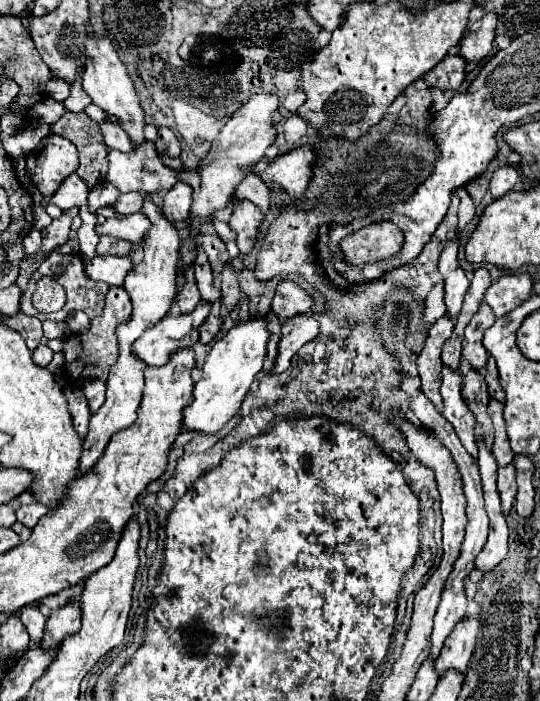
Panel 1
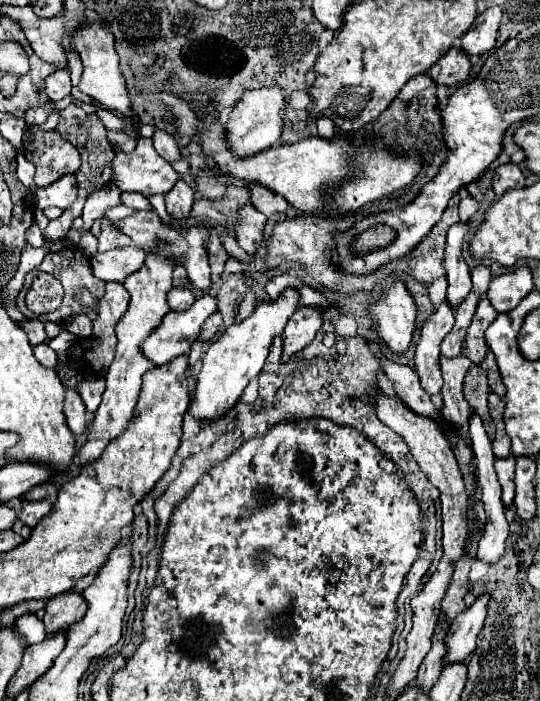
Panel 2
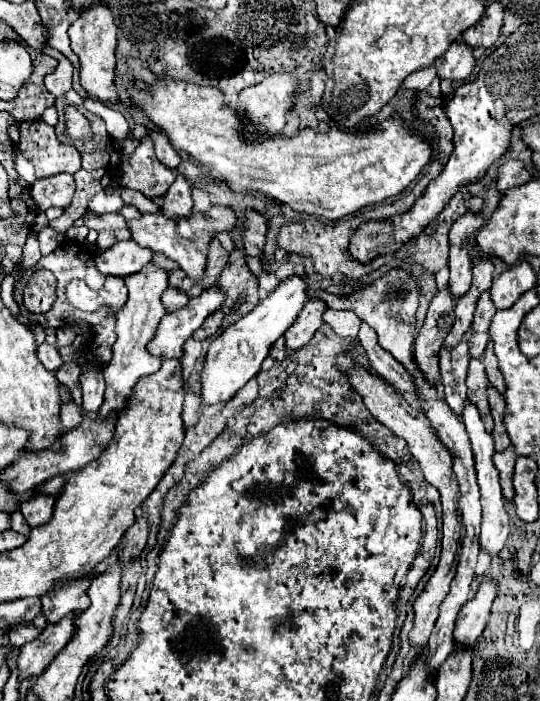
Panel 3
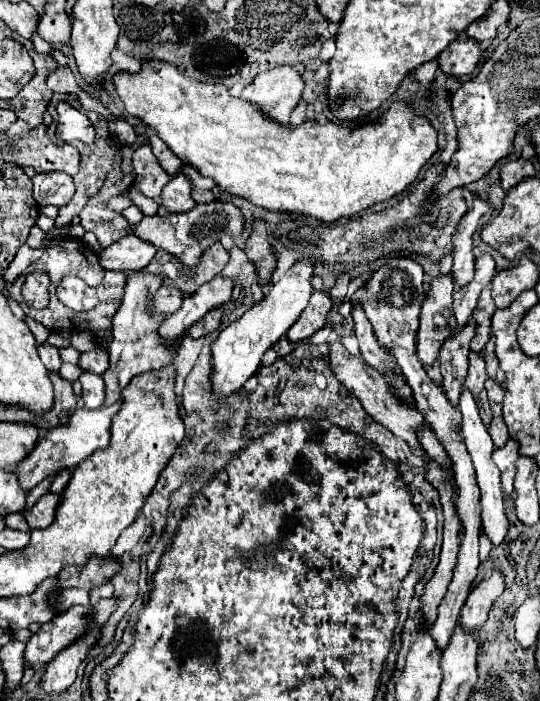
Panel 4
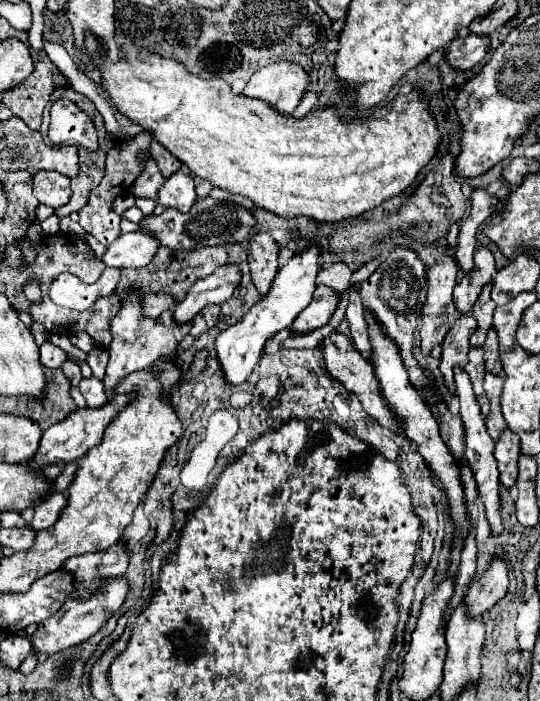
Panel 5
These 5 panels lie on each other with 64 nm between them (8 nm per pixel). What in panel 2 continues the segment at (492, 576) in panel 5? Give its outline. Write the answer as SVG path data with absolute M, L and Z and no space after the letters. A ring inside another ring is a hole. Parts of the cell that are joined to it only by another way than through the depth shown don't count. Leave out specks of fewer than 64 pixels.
M480 594L472 606L452 620L446 636L448 654L444 662L464 662L476 650L476 638L488 616L488 600L486 594Z

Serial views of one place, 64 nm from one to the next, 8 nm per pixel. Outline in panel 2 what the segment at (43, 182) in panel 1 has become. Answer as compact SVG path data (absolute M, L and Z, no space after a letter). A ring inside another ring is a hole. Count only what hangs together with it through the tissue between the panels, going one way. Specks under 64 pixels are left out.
M56 130L36 132L32 142L26 146L26 152L28 158L36 164L34 182L38 188L52 184L64 174L74 174L80 168L78 150L70 142L66 142Z

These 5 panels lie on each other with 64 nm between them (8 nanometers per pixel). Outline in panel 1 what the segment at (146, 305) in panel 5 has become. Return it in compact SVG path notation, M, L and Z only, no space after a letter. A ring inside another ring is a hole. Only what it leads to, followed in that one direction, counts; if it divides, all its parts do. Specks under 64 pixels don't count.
M186 282L184 286L180 286L180 290L176 292L176 306L180 308L182 314L192 312L192 308L196 308L196 304L200 302L200 292L196 288L196 282Z

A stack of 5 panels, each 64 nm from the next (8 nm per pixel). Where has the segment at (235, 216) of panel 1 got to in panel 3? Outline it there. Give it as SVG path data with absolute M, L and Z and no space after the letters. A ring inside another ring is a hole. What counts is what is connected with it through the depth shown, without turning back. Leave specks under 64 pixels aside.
M256 210L246 212L246 234L244 234L244 254L256 256L264 260L264 244L266 244L266 220Z

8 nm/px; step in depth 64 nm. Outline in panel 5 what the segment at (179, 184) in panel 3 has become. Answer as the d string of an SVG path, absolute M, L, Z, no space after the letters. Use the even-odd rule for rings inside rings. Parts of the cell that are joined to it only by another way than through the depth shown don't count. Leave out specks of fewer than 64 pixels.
M180 170L164 180L158 192L158 206L154 212L160 214L164 208L178 208L180 212L188 212L194 202L196 202L194 180L188 172Z

